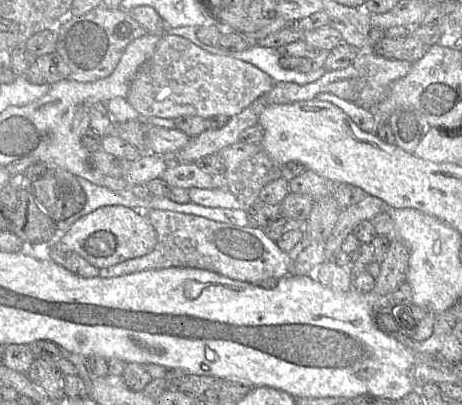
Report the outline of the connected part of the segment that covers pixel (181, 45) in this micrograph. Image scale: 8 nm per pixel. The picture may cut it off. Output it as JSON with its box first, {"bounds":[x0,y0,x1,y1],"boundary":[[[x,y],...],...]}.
{"bounds":[127,33,275,119],"boundary":[[[166,33],[160,37],[153,55],[137,70],[127,100],[143,119],[232,117],[268,93],[274,85],[275,81],[267,73],[248,62],[209,53],[187,38]]]}

